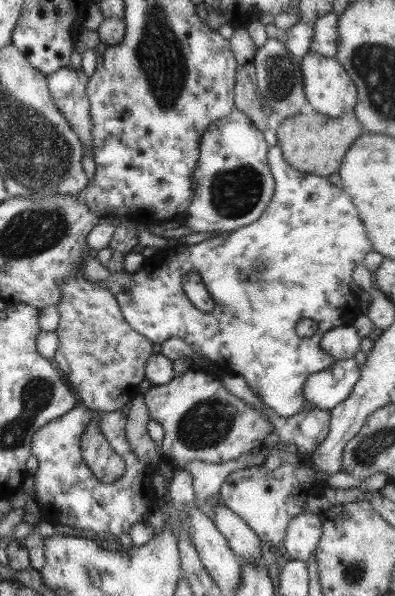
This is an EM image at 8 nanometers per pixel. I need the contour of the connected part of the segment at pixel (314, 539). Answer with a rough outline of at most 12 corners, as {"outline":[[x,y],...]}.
{"outline":[[318,514],[289,520],[283,545],[289,560],[306,562],[321,536]]}

